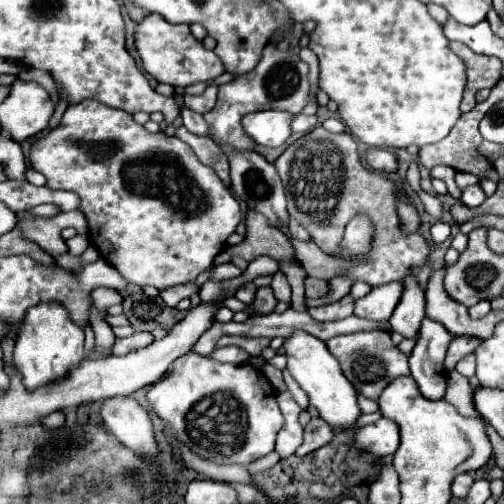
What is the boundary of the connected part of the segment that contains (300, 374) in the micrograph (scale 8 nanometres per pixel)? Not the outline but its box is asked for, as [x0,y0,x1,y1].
[284,330,360,430]

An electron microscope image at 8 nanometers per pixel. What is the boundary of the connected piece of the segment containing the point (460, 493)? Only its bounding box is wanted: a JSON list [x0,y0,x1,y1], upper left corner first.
[452,474,474,498]

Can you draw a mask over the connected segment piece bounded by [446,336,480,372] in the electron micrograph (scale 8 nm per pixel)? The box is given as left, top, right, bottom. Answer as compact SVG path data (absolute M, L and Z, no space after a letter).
M460 336L460 338L454 338L448 346L448 352L446 352L446 370L454 370L456 368L456 362L462 360L466 354L470 354L476 346L480 344L478 338L468 338L468 336Z

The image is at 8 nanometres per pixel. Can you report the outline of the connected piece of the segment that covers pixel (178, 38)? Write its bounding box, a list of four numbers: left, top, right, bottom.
[134,14,224,86]

